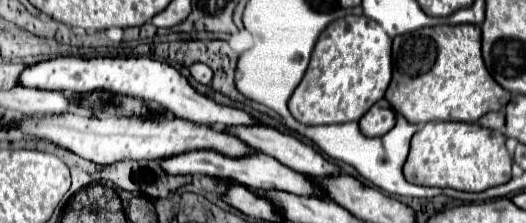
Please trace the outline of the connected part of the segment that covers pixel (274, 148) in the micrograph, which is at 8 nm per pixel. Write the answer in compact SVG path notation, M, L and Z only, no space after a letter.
M238 125L238 127L226 127L226 133L238 137L248 147L266 153L274 159L280 159L280 163L292 167L294 171L302 175L322 177L338 173L338 167L330 161L326 161L318 151L314 151L310 145L302 143L300 139L280 133L266 125Z

